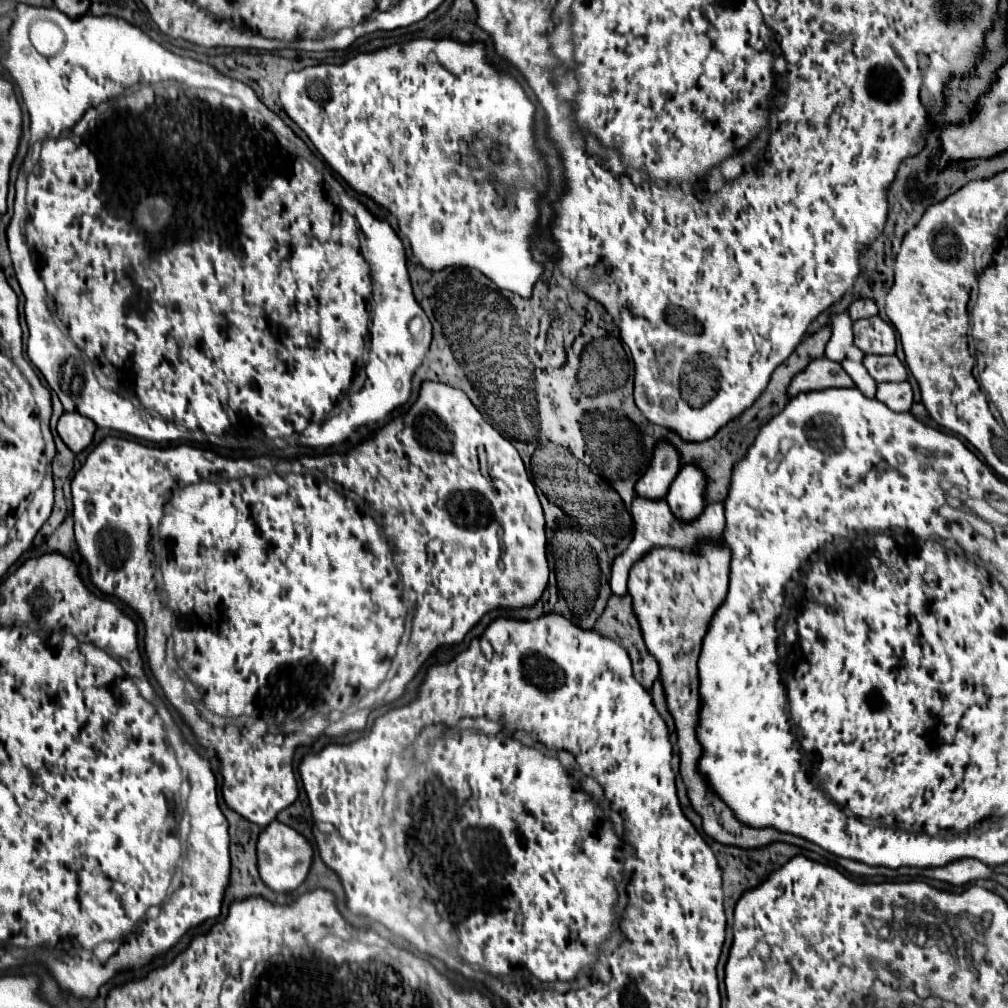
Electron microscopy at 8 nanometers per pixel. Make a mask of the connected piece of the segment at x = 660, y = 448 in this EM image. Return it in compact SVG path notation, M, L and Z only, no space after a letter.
M660 440L654 448L654 456L648 470L636 482L636 494L644 498L664 498L678 470L680 452L668 440Z

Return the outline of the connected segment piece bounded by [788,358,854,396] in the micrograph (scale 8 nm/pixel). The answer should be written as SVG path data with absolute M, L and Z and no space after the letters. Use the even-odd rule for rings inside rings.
M818 358L818 360L812 360L812 364L808 364L804 372L794 376L788 388L788 394L796 396L806 390L824 390L832 386L848 388L850 384L854 384L852 378L842 370L838 362L832 362L828 358Z

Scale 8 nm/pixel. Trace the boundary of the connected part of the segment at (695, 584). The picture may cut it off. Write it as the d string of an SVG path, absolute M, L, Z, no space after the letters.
M700 540L698 550L678 550L678 548L652 548L648 554L644 554L630 570L628 578L628 594L632 596L632 610L640 622L642 636L646 642L648 652L658 660L660 664L660 682L664 688L666 696L666 706L668 712L674 718L676 724L676 734L678 734L678 748L680 748L680 774L682 780L688 788L688 798L694 806L694 810L702 816L704 822L704 832L714 838L716 842L722 844L734 844L742 848L756 848L764 846L770 842L788 842L796 844L806 850L814 850L820 856L840 864L848 872L856 876L926 876L926 878L936 878L942 882L948 882L952 886L962 886L978 878L994 878L994 872L990 866L982 864L980 860L964 858L964 860L954 860L944 866L936 868L884 868L884 866L868 866L856 860L844 860L838 856L832 856L830 852L824 852L820 846L794 836L786 832L778 832L776 828L750 828L742 824L730 806L716 796L716 792L710 788L708 780L704 774L698 770L698 760L702 758L702 746L696 736L698 720L700 720L700 692L698 692L698 656L700 656L700 646L702 638L708 632L710 620L718 606L726 600L728 594L728 572L730 572L730 548L722 540Z

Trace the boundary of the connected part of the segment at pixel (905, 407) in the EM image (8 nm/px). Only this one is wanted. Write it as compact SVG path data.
M908 381L877 384L876 400L894 412L908 412L912 404L912 388Z

